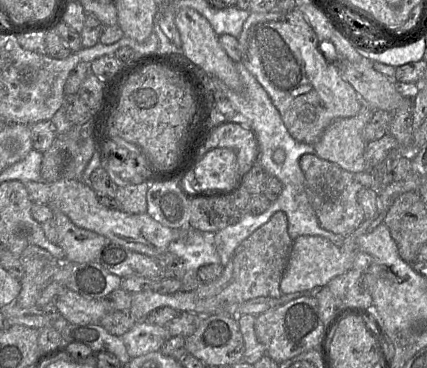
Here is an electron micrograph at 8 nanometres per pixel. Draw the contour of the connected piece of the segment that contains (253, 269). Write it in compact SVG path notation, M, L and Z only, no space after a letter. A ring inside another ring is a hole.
M276 212L265 224L257 228L234 250L222 274L211 282L203 282L193 291L178 291L174 294L159 294L154 291L131 293L130 315L137 321L159 307L171 307L177 312L191 312L199 316L219 313L232 315L235 306L258 297L279 298L282 296L280 282L292 250L293 240L287 230L287 216Z

